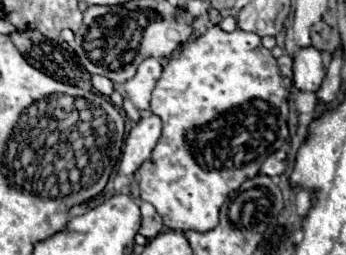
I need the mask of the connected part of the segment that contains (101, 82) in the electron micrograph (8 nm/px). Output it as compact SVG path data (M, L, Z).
M92 75L92 85L106 97L114 91L114 83L108 77L102 77L102 75Z

